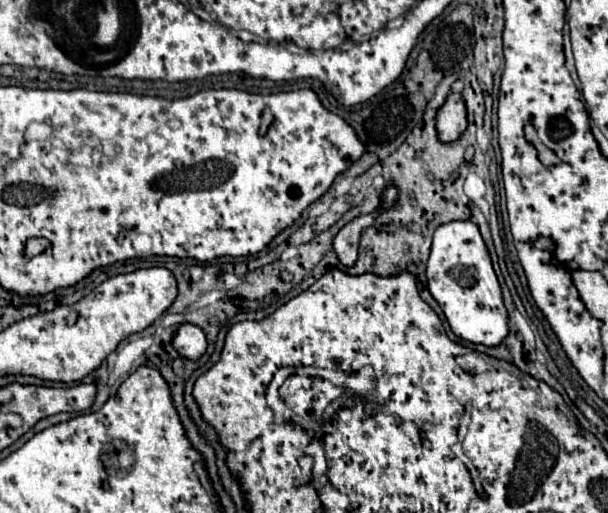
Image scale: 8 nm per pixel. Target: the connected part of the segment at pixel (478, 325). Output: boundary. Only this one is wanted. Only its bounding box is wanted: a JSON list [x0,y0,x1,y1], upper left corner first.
[426,221,508,347]

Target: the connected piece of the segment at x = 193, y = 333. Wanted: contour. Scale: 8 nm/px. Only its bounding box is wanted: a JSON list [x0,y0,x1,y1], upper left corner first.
[172,323,206,359]

